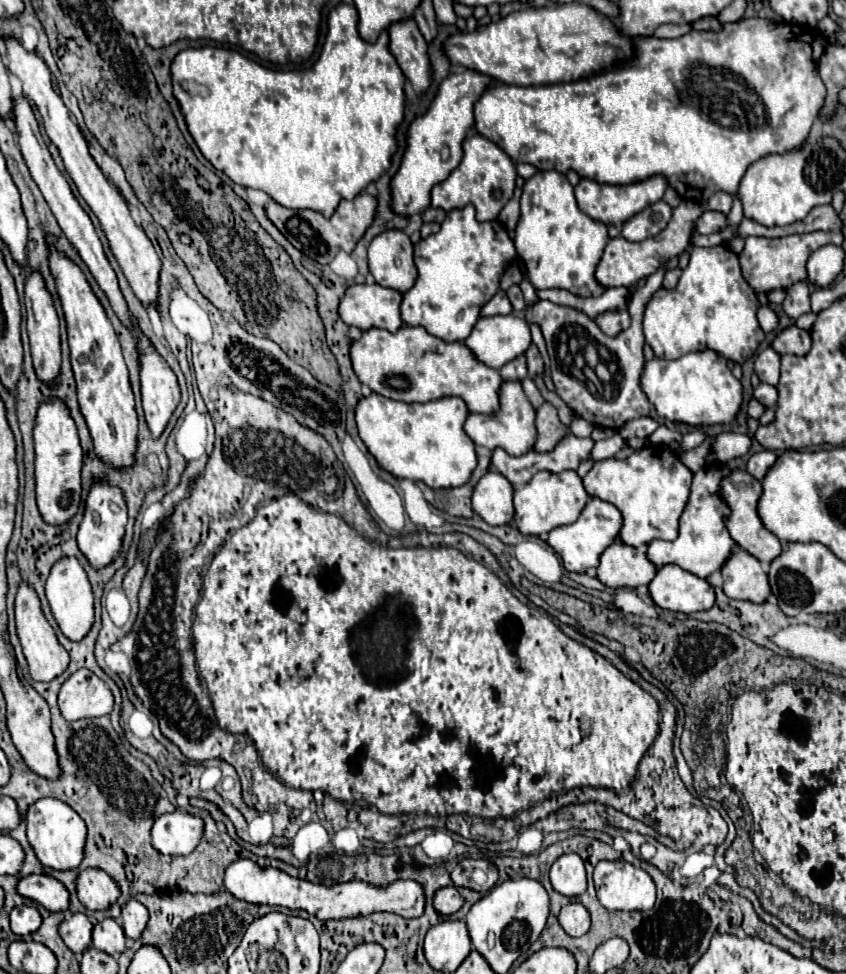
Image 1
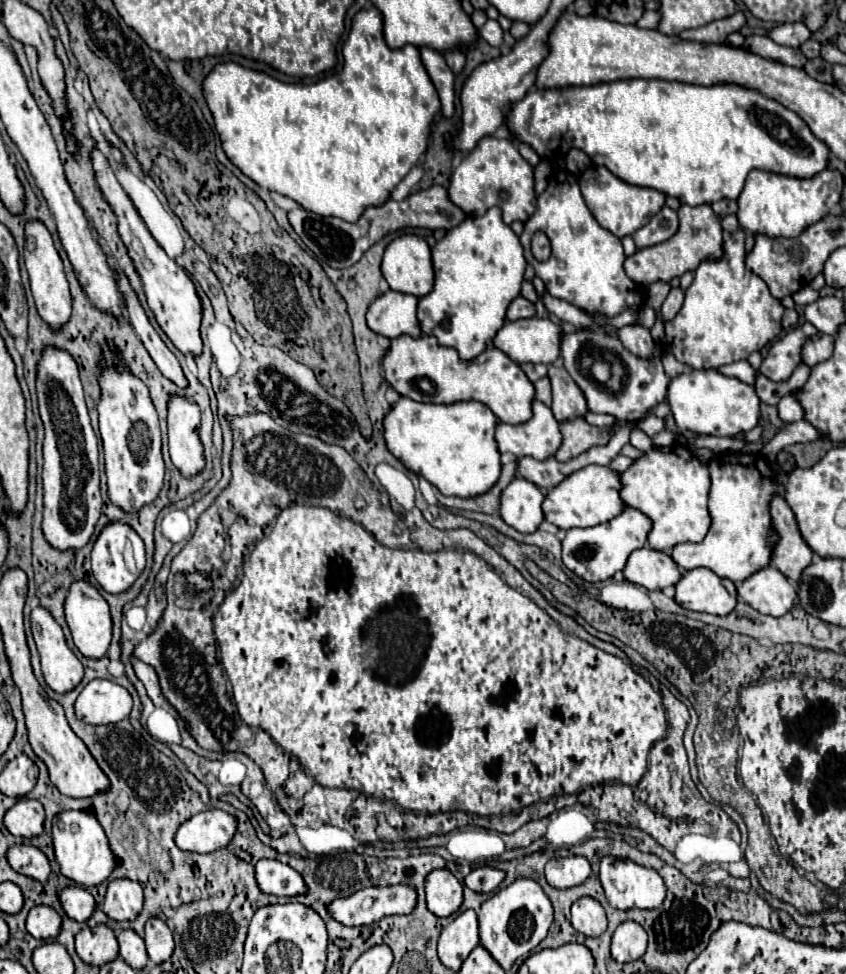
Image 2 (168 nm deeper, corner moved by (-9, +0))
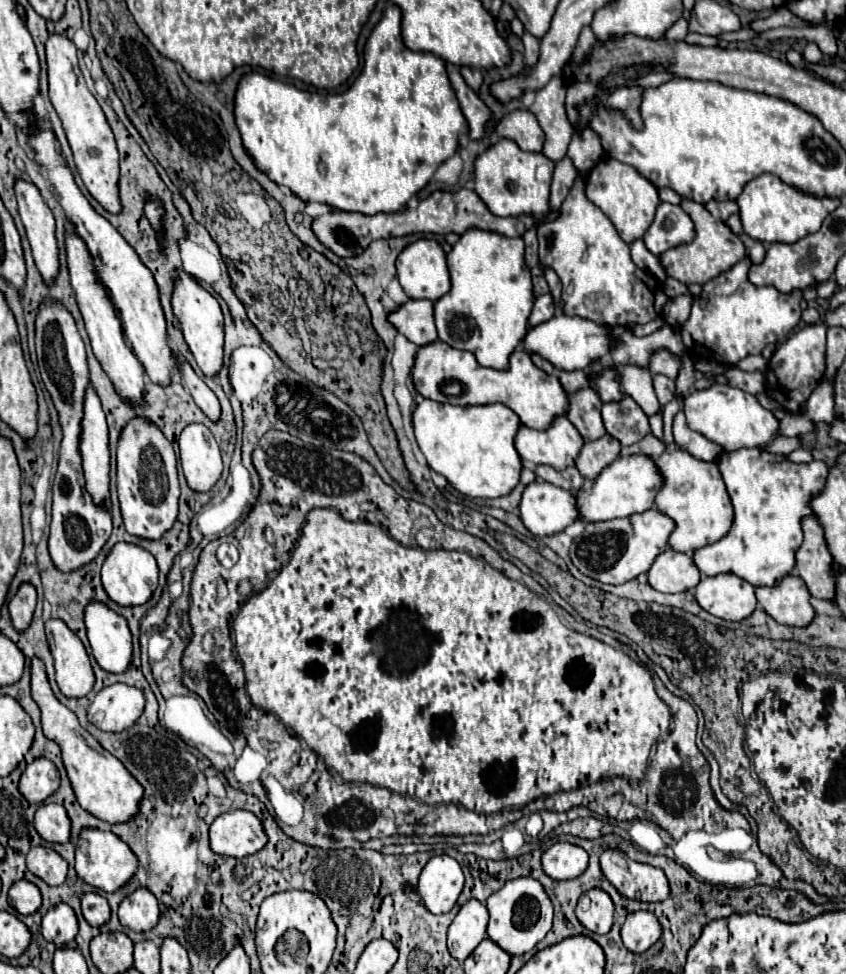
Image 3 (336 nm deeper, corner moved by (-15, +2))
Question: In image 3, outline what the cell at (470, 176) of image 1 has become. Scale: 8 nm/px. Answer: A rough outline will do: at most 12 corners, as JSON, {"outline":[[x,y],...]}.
{"outline":[[513,140],[475,160],[495,216],[543,216],[555,164]]}

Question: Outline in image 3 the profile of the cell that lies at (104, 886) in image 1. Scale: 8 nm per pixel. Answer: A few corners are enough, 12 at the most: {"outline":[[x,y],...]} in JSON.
{"outline":[[139,886],[119,904],[125,928],[147,932],[159,920],[157,898]]}

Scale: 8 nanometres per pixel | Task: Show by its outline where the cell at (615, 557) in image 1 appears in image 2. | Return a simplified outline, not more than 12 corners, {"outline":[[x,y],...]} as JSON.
{"outline":[[635,550],[623,574],[647,590],[675,586],[683,576],[669,554]]}

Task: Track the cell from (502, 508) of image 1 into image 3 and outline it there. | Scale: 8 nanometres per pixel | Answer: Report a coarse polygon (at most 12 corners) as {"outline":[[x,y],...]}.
{"outline":[[535,480],[523,490],[519,518],[539,538],[579,518],[575,496]]}

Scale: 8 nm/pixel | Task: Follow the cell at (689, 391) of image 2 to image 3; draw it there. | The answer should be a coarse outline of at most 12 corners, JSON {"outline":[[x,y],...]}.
{"outline":[[729,384],[691,390],[691,430],[725,452],[763,448],[779,420]]}

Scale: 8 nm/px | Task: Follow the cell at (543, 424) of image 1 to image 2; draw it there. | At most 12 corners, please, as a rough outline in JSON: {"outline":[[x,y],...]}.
{"outline":[[585,418],[563,422],[561,462],[609,442],[609,432]]}

